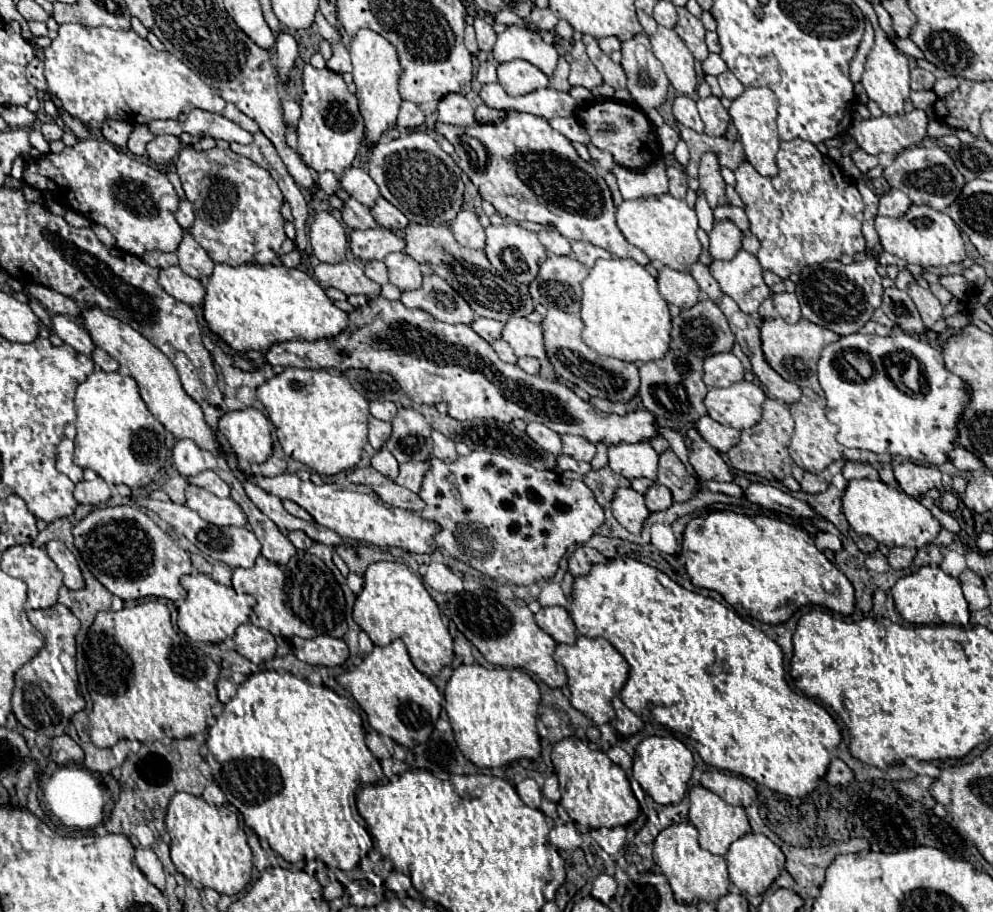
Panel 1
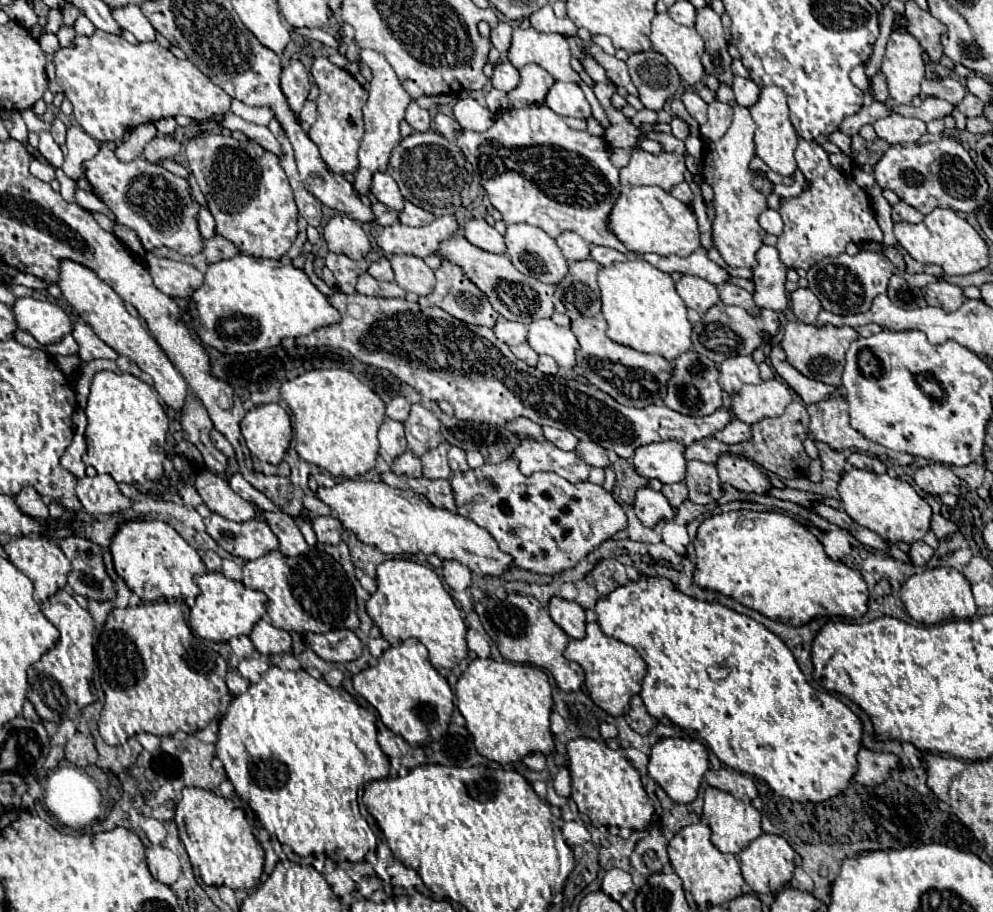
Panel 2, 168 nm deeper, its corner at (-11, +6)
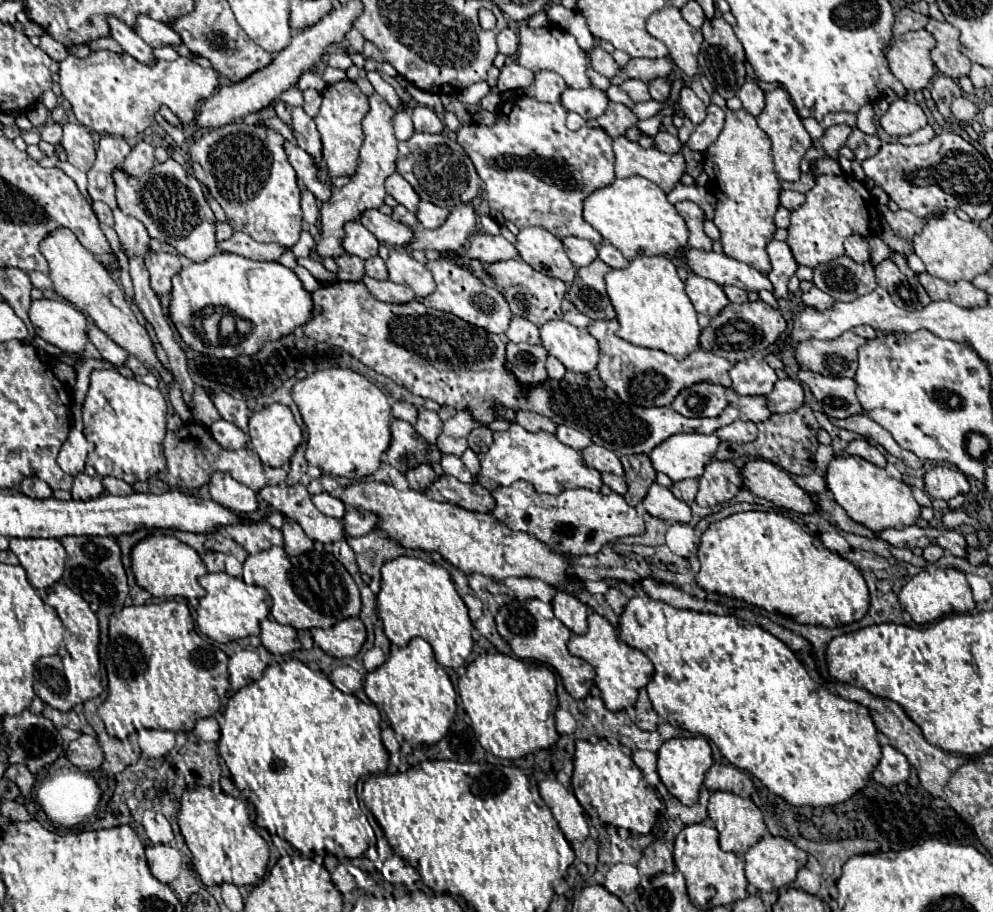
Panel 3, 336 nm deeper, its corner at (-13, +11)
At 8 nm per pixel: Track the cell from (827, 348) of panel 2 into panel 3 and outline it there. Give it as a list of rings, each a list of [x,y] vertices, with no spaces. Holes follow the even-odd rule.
[[[844,332],[836,340],[806,340],[796,346],[796,360],[802,368],[818,372],[822,376],[834,376],[834,378],[854,378],[858,368],[858,348],[866,344],[864,338],[856,336],[854,332]]]

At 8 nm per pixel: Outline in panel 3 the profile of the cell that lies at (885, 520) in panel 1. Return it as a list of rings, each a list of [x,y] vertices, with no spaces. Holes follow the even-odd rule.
[[[836,456],[826,468],[826,486],[834,500],[848,512],[854,522],[868,526],[874,532],[896,528],[904,530],[912,526],[920,516],[920,506],[916,504],[910,486],[900,480],[886,476],[886,472],[860,456]]]

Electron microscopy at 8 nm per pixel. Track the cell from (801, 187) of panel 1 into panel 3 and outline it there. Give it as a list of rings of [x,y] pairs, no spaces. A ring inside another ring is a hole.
[[[820,176],[816,186],[806,194],[806,204],[792,212],[788,240],[794,258],[804,266],[818,266],[822,262],[830,262],[844,254],[844,240],[852,234],[870,236],[876,232],[880,224],[878,208],[872,202],[870,192],[864,184],[848,178],[848,176]]]

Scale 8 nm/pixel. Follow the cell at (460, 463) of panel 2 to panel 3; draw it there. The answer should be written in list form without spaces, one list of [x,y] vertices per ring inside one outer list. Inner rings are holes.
[[[446,454],[446,456],[442,456],[442,462],[440,462],[440,464],[442,464],[444,474],[454,476],[454,478],[458,478],[460,482],[466,482],[466,484],[474,482],[474,476],[468,472],[468,468],[462,464],[462,460],[460,460],[458,456]]]

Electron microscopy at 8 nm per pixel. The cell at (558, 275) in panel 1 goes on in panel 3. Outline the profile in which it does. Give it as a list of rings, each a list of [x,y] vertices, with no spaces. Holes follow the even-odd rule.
[[[596,258],[590,266],[578,270],[576,280],[568,288],[568,300],[592,320],[616,318],[616,312],[606,294],[604,276],[610,272],[608,264]]]

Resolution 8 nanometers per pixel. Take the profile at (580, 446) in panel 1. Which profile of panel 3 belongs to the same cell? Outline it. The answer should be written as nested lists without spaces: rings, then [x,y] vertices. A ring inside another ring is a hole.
[[[588,446],[584,448],[582,452],[582,458],[584,462],[590,466],[590,468],[596,468],[598,472],[610,472],[610,474],[616,474],[616,476],[624,476],[624,470],[622,470],[622,462],[618,460],[618,456],[608,450],[608,448],[602,448],[602,446]]]

